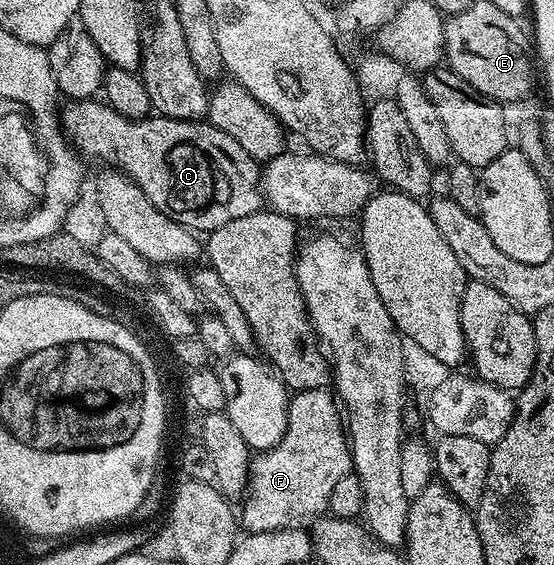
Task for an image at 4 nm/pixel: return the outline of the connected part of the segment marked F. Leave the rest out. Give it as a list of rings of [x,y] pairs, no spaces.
[[[328,388],[297,391],[290,396],[287,404],[287,428],[285,437],[268,451],[258,452],[251,461],[251,475],[247,478],[247,489],[241,511],[241,523],[247,526],[248,532],[280,531],[286,527],[294,527],[299,519],[310,520],[327,511],[329,497],[341,477],[352,474],[351,444],[345,426],[345,415],[341,403]]]

